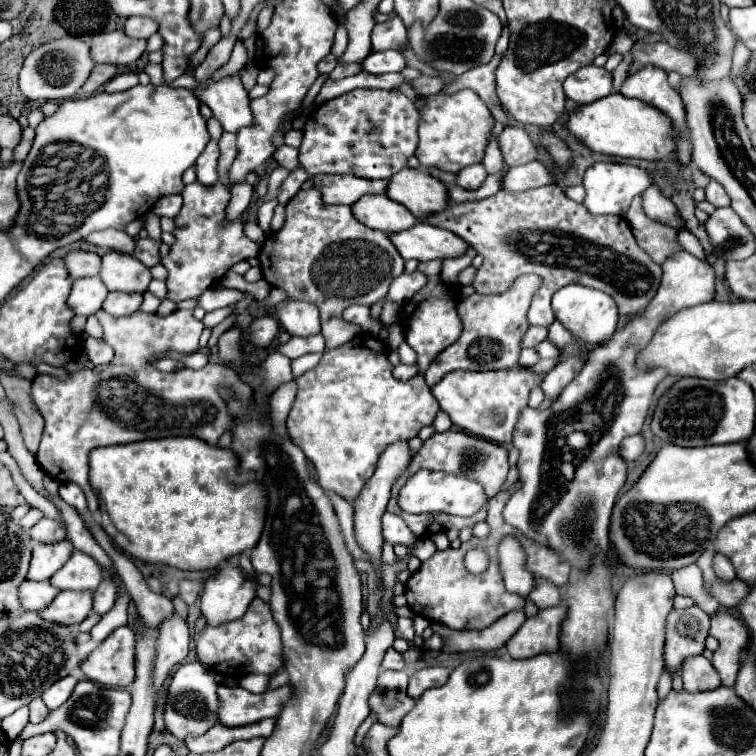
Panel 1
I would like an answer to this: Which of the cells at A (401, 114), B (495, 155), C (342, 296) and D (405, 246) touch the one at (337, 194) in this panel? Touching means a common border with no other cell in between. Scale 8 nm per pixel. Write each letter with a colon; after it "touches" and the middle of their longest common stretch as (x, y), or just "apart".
A: touches (350, 174)
B: apart
C: touches (328, 203)
D: apart

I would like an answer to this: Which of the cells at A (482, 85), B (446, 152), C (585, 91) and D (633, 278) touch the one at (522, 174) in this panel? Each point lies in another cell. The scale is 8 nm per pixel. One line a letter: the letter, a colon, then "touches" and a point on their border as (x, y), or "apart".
A: apart
B: apart
C: apart
D: touches (526, 189)

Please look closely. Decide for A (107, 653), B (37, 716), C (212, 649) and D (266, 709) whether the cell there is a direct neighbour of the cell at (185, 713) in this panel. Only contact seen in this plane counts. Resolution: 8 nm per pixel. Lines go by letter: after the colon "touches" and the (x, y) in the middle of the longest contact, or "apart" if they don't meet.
A: apart
B: apart
C: touches (201, 663)
D: touches (220, 703)

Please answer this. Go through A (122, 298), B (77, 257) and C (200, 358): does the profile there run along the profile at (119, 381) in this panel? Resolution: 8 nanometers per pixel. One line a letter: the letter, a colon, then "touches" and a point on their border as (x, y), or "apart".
A: touches (118, 316)
B: apart
C: touches (197, 368)

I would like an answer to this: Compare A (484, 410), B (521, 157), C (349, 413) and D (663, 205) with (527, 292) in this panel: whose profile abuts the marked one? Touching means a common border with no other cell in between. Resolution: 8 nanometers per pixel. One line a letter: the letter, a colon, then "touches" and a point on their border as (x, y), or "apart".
A: touches (474, 370)
B: apart
C: touches (425, 381)
D: apart

